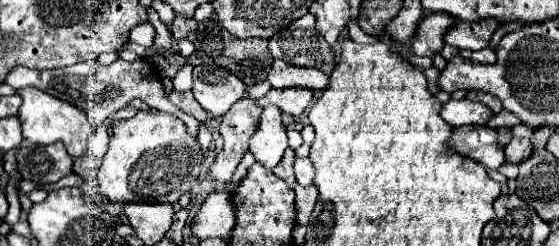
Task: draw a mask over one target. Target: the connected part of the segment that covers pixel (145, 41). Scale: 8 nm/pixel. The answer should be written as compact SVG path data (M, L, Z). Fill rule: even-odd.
M139 24L135 30L129 34L129 42L141 44L141 46L151 46L153 44L153 26L151 24Z

